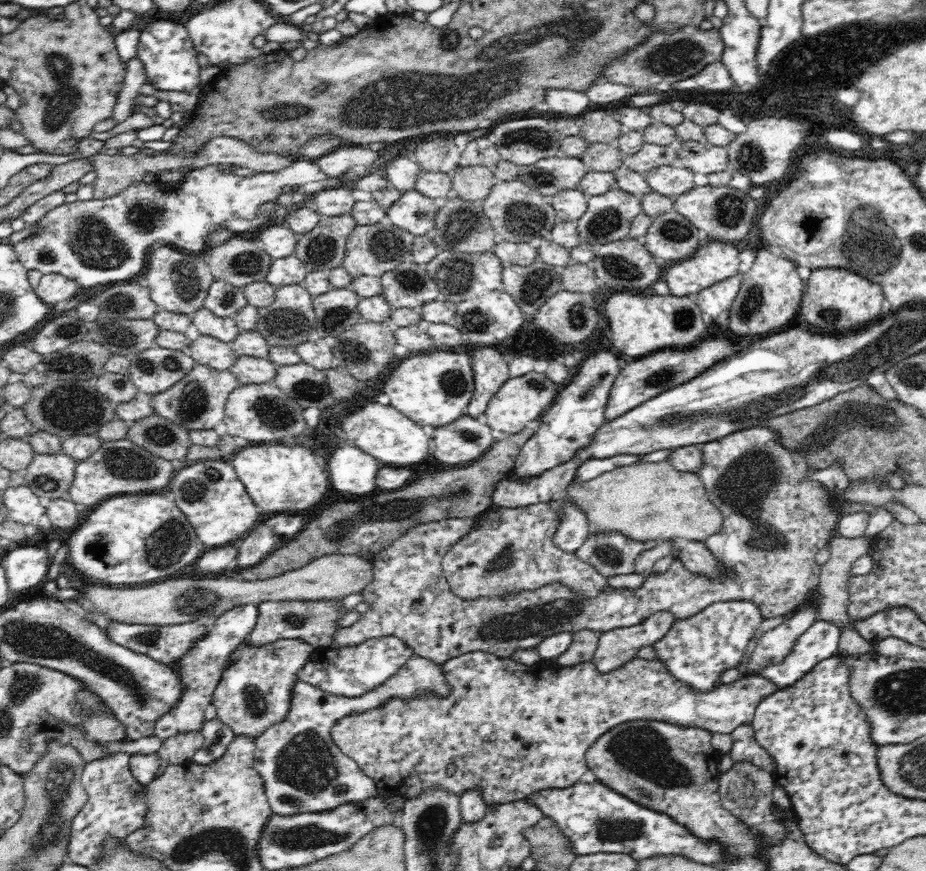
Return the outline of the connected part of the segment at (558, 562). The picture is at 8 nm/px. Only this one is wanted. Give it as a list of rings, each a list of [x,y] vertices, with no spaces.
[[[545,502],[522,506],[519,508],[501,508],[490,506],[480,513],[481,524],[466,537],[460,538],[444,556],[441,568],[448,581],[451,592],[463,600],[476,598],[504,598],[520,592],[530,592],[553,582],[568,586],[575,594],[585,598],[594,598],[606,588],[610,588],[607,578],[594,567],[581,561],[576,554],[568,554],[554,546],[552,537],[556,534],[560,520],[550,505]]]

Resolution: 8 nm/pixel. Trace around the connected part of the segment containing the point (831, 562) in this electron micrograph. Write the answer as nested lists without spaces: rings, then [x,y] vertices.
[[[834,536],[828,542],[831,555],[828,561],[820,566],[819,583],[814,591],[818,596],[815,604],[817,605],[820,618],[835,624],[838,628],[844,628],[844,626],[852,623],[847,611],[850,599],[848,580],[852,577],[850,576],[850,568],[861,556],[868,555],[869,542],[869,539],[865,536],[858,538]]]

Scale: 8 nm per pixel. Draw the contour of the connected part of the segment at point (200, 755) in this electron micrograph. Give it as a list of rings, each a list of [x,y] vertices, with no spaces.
[[[218,717],[212,720],[205,719],[200,732],[204,736],[202,749],[196,751],[190,762],[201,765],[218,760],[236,736],[232,729]]]

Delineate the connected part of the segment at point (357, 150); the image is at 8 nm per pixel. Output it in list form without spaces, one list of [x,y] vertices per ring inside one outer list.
[[[360,145],[340,147],[315,161],[327,176],[341,176],[354,166],[375,166],[377,152]]]

